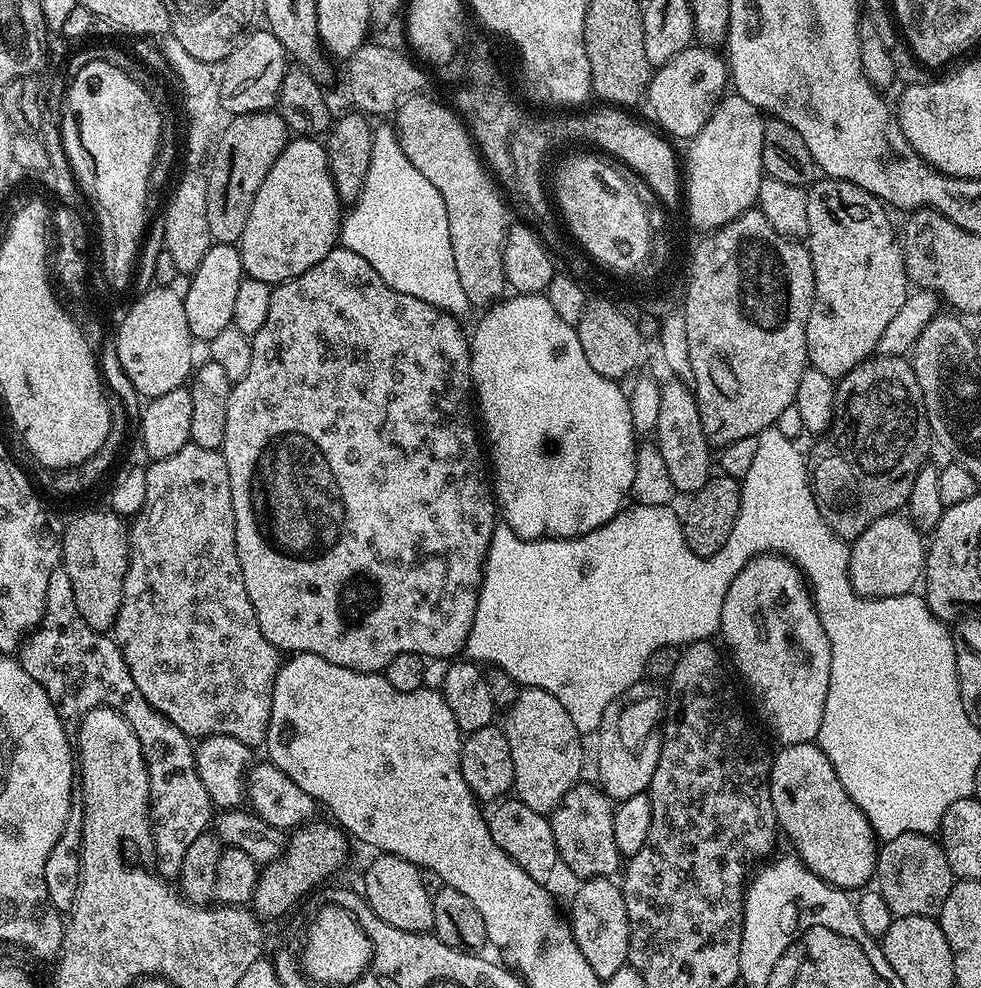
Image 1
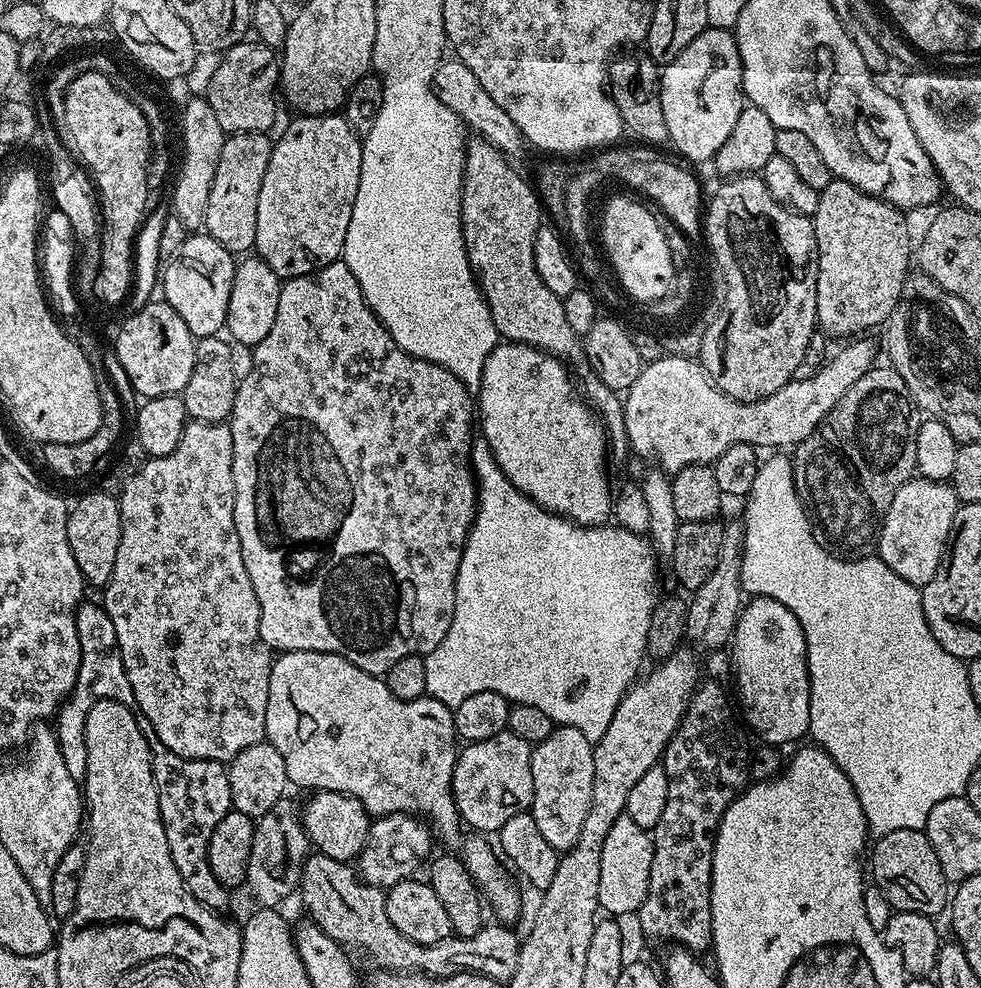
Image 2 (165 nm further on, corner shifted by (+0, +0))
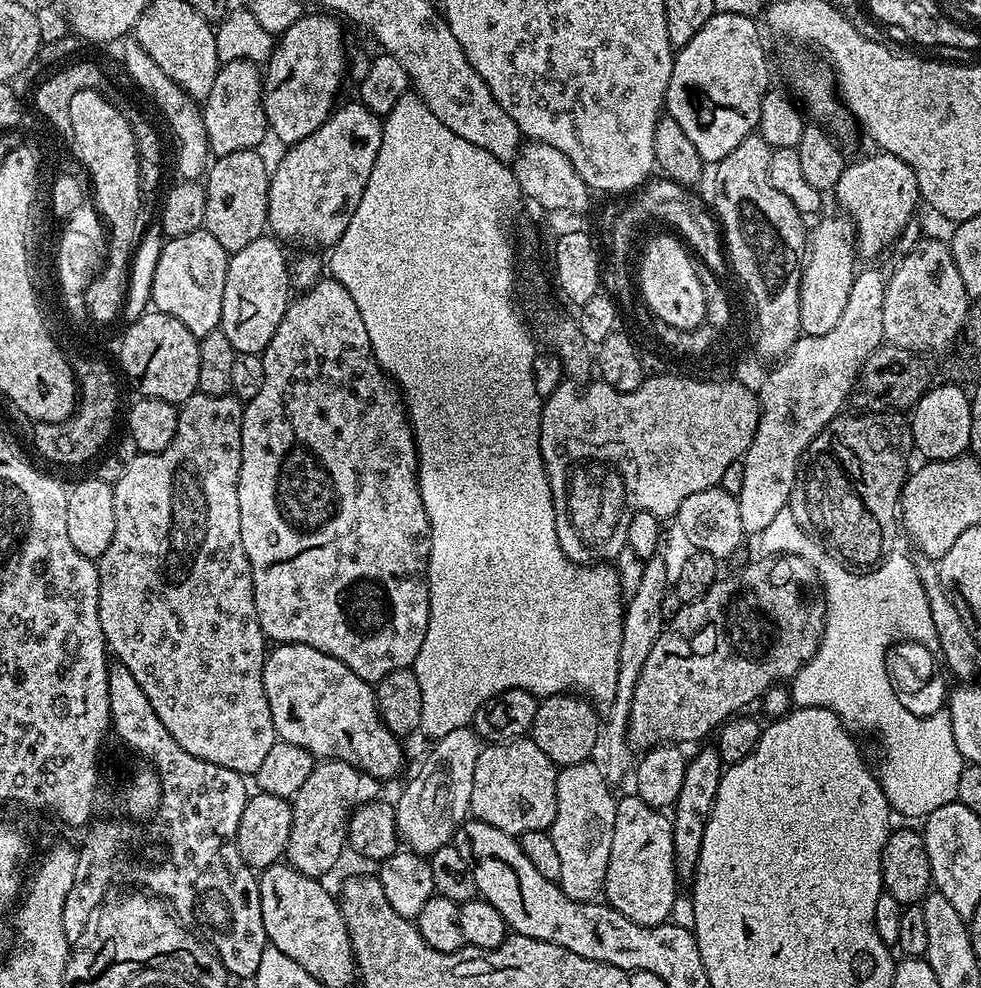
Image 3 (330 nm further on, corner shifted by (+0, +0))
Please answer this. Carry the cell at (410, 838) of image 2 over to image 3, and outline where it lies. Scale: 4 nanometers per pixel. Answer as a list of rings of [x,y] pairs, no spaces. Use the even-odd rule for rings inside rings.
[[[471,727],[459,728],[453,733],[444,735],[435,741],[432,752],[419,768],[418,772],[409,780],[401,792],[394,807],[396,829],[399,830],[401,843],[411,852],[423,856],[431,856],[442,846],[451,843],[459,827],[471,813],[470,797],[473,793],[474,768],[477,765],[478,754],[482,742]]]

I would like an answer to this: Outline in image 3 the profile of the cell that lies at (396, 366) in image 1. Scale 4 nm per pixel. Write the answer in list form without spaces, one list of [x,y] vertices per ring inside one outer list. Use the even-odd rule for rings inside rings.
[[[321,278],[313,288],[299,293],[289,303],[286,314],[282,314],[282,322],[278,322],[278,330],[274,330],[274,338],[264,347],[262,353],[264,361],[262,370],[266,370],[266,379],[262,382],[262,390],[253,400],[244,404],[244,417],[242,418],[242,458],[240,459],[240,473],[238,474],[238,514],[242,522],[242,546],[246,550],[246,558],[252,567],[252,589],[254,590],[254,602],[258,610],[258,622],[262,626],[265,637],[269,641],[282,644],[305,644],[319,652],[330,654],[338,658],[358,678],[375,682],[386,678],[394,670],[412,668],[418,658],[418,650],[422,650],[422,638],[426,638],[426,626],[430,618],[430,604],[428,602],[428,555],[430,554],[430,522],[426,518],[426,506],[422,502],[420,493],[420,481],[416,479],[416,439],[412,437],[412,424],[408,420],[406,411],[406,400],[402,395],[397,383],[380,367],[376,356],[370,346],[370,334],[366,334],[366,326],[362,323],[362,314],[358,314],[358,306],[354,306],[354,298],[350,298],[350,290],[342,286],[338,281],[331,278]]]

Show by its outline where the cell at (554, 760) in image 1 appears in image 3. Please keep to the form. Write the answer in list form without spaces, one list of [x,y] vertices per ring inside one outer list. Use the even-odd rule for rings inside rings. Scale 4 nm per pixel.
[[[591,759],[556,773],[556,813],[550,831],[562,865],[558,883],[570,899],[592,902],[604,891],[610,842],[614,842],[617,797],[612,792],[613,785],[604,780]]]

